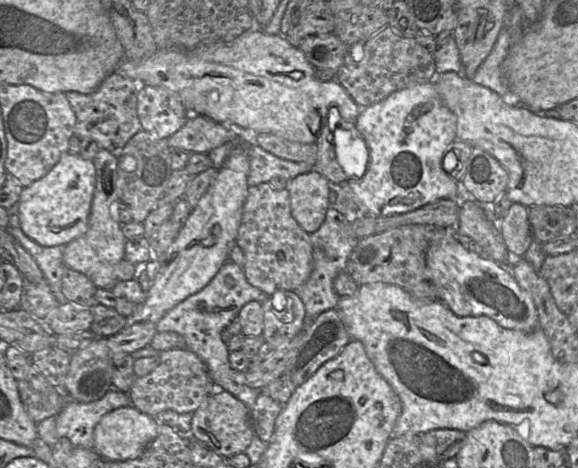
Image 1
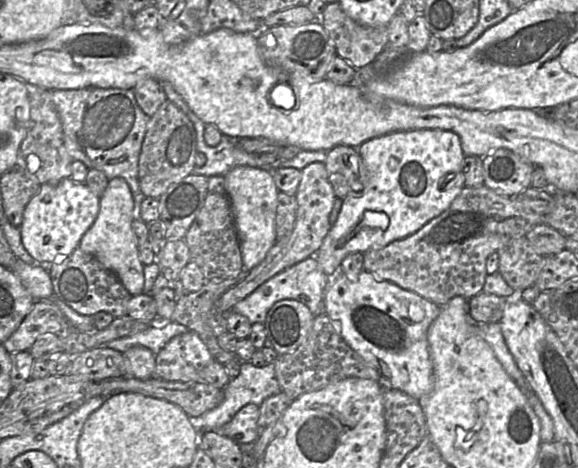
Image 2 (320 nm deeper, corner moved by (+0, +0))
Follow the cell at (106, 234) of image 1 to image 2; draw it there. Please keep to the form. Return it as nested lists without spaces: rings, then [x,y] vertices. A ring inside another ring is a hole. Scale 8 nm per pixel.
[[[121,177],[109,180],[100,197],[98,215],[82,236],[78,248],[94,255],[102,265],[112,271],[132,295],[140,295],[144,288],[144,264],[139,258],[139,246],[132,230],[134,199],[128,183]]]

